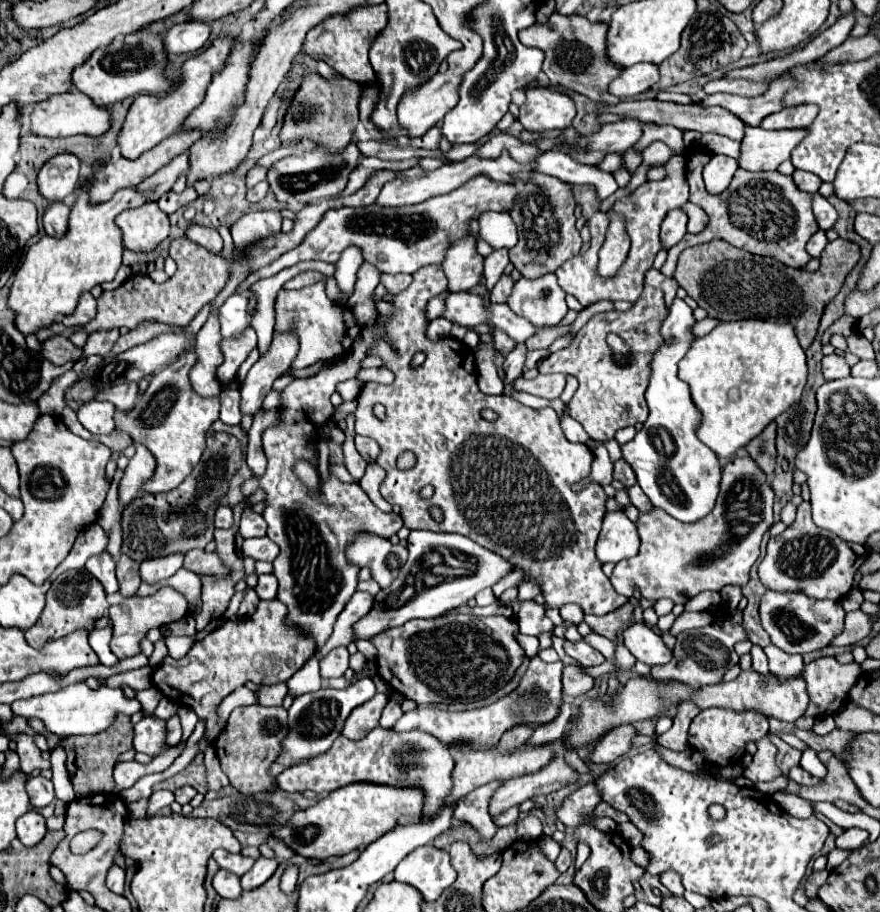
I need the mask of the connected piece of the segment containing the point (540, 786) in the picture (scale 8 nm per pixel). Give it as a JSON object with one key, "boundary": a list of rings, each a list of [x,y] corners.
{"boundary":[[[559,755],[557,761],[551,761],[551,765],[545,765],[543,769],[539,769],[539,773],[505,781],[489,801],[489,815],[497,817],[509,807],[521,805],[523,801],[535,795],[547,795],[551,791],[557,791],[575,779],[577,779],[577,771],[569,767],[565,759]]]}

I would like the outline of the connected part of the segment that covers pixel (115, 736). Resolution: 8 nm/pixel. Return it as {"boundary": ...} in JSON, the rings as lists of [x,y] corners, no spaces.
{"boundary":[[[117,717],[115,725],[111,729],[99,733],[99,735],[71,735],[71,737],[59,737],[55,733],[49,733],[45,725],[39,719],[29,719],[29,727],[37,733],[47,737],[49,751],[53,751],[57,745],[61,745],[67,753],[67,771],[71,777],[71,783],[75,787],[77,797],[89,797],[95,793],[113,793],[115,781],[113,781],[113,765],[117,757],[133,747],[133,723],[131,717]]]}

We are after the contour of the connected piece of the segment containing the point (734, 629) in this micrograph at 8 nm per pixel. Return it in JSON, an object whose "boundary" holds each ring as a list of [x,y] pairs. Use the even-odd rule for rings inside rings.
{"boundary":[[[713,611],[715,623],[703,629],[691,629],[677,635],[677,643],[673,649],[673,659],[665,665],[655,665],[651,675],[657,679],[677,679],[681,683],[689,683],[691,687],[721,683],[723,675],[739,663],[739,655],[735,653],[735,643],[747,639],[747,631],[743,627],[733,625],[723,613]]]}

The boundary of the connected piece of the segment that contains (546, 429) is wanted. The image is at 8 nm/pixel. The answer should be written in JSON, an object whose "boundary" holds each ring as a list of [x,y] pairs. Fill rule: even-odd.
{"boundary":[[[429,265],[427,269],[415,273],[409,289],[391,297],[389,303],[393,305],[393,315],[379,317],[383,335],[367,351],[367,357],[381,357],[383,365],[395,373],[395,381],[391,385],[373,381],[365,383],[357,397],[355,411],[355,433],[375,439],[381,449],[377,465],[387,471],[387,477],[381,483],[383,499],[399,507],[405,527],[409,529],[459,533],[473,539],[481,547],[507,557],[515,567],[527,573],[527,579],[541,583],[545,605],[549,607],[577,603],[585,613],[593,615],[607,615],[619,609],[627,603],[627,597],[611,589],[609,579],[595,557],[595,541],[605,515],[607,495],[599,485],[587,485],[581,491],[573,491],[573,485],[589,475],[593,453],[583,443],[567,441],[559,427],[559,415],[551,407],[535,411],[507,395],[485,395],[475,381],[475,357],[471,351],[469,369],[463,367],[467,347],[461,341],[453,337],[431,341],[427,337],[429,319],[425,317],[425,307],[427,301],[443,289],[447,289],[447,277],[443,277],[441,265]],[[417,351],[425,351],[427,359],[423,365],[413,367],[411,359]],[[375,403],[385,405],[387,419],[377,419],[373,415]],[[483,409],[495,411],[497,419],[483,419]],[[403,451],[411,451],[417,457],[415,467],[405,471],[397,469],[397,457]],[[425,485],[433,485],[435,489],[429,501],[417,497],[417,491]],[[431,505],[437,505],[443,511],[443,521],[435,521],[431,517]]]}

